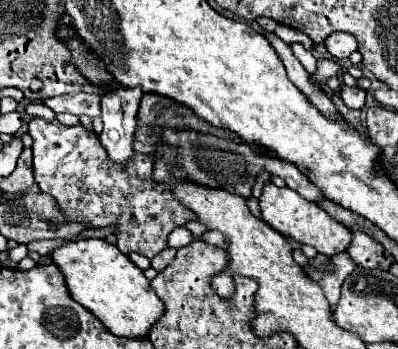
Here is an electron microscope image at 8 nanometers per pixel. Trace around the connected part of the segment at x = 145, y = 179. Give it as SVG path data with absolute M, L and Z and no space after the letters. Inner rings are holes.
M33 118L29 122L29 134L33 138L33 174L37 186L51 194L59 206L63 208L63 214L73 222L87 222L93 228L119 224L117 230L117 248L123 254L139 252L147 258L153 258L163 248L167 248L167 236L173 228L183 226L187 220L195 220L191 210L179 204L171 190L167 186L155 182L151 178L153 170L153 156L151 154L135 154L125 164L115 164L103 144L99 142L99 136L87 132L83 126L63 126L59 122L45 122L41 118Z

